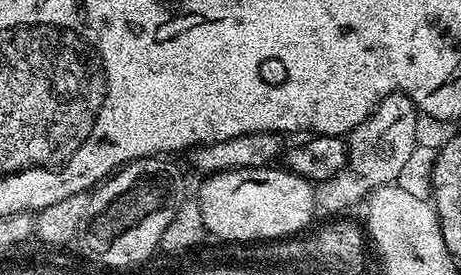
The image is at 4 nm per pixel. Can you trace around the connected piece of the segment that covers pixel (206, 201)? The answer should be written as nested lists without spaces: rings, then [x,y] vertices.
[[[268,166],[246,167],[207,175],[198,195],[205,231],[211,237],[213,234],[216,238],[225,238],[228,244],[256,244],[261,240],[287,238],[307,231],[313,225],[312,217],[318,214],[317,187],[285,168],[274,169]]]

